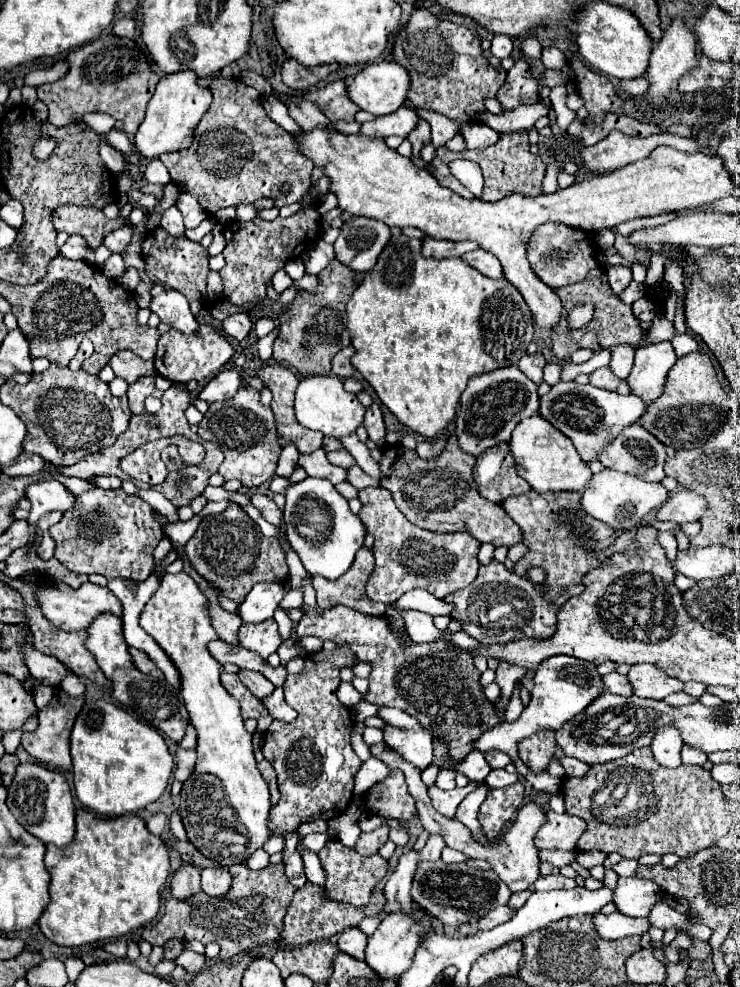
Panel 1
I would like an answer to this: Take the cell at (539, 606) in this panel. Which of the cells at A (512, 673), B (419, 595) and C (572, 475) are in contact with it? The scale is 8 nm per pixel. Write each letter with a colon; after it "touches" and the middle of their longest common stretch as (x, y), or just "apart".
A: apart
B: touches (447, 604)
C: apart

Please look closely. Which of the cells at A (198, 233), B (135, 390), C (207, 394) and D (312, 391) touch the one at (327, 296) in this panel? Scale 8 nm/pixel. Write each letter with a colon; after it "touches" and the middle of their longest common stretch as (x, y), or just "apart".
A: apart
B: apart
C: apart
D: touches (315, 374)

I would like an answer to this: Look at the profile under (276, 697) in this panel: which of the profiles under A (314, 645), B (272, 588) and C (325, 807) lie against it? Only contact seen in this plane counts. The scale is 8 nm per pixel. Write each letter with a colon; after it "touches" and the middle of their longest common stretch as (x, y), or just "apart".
A: apart
B: apart
C: touches (289, 705)

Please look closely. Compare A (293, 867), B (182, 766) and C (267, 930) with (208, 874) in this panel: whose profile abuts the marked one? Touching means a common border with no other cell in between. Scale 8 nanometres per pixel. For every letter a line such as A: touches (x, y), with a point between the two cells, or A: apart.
A: apart
B: apart
C: touches (224, 893)

